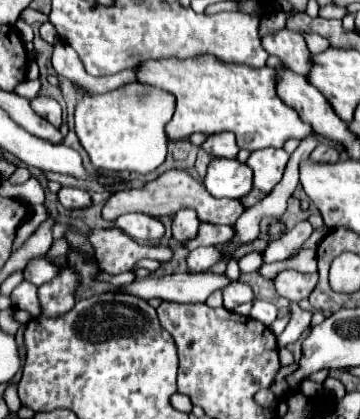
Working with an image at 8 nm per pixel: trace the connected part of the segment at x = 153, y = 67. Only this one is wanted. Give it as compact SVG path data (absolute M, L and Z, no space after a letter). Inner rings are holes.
M213 56L203 58L161 58L147 60L137 66L137 80L155 88L167 90L177 98L173 120L167 124L167 136L171 140L183 140L193 132L215 134L229 130L237 136L239 148L249 152L267 146L283 148L291 138L303 140L311 134L307 126L291 106L287 106L275 92L279 82L277 68L251 68L243 64L223 64Z

